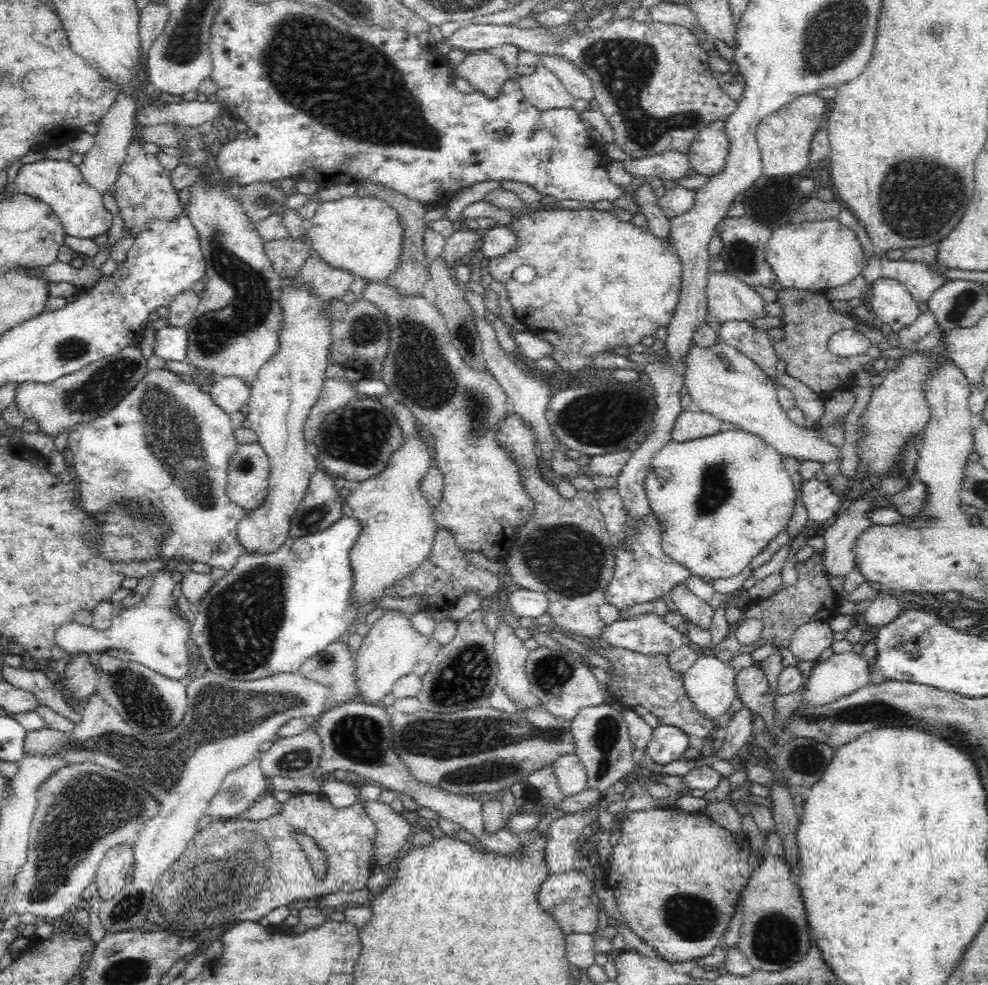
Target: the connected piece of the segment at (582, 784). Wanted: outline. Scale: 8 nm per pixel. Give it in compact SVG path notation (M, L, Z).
M575 753L559 755L555 758L552 767L564 796L574 796L587 789L586 769Z

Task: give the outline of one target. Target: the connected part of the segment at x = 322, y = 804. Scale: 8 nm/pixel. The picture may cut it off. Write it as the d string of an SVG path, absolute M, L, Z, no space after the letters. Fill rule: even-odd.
M303 792L300 795L292 796L284 804L281 804L279 811L276 811L274 816L269 816L259 821L236 818L212 820L204 830L200 830L194 835L194 838L187 844L187 850L183 853L183 856L170 864L170 868L160 873L160 881L157 882L157 885L153 889L153 898L156 898L153 901L158 906L158 912L152 912L152 916L160 916L160 922L158 924L164 926L164 931L172 934L180 934L182 930L196 932L196 930L206 930L212 924L220 924L220 926L222 924L230 924L230 920L252 920L258 922L275 908L286 906L290 902L296 902L297 900L309 901L312 898L317 900L319 897L326 896L326 894L336 894L336 892L364 890L364 888L367 888L368 878L370 878L372 867L375 864L372 861L372 854L374 854L374 836L376 836L376 825L374 825L374 821L368 816L368 813L363 809L363 806L358 800L348 806L348 808L338 810L333 807L328 797L322 792ZM298 834L303 834L303 836L310 838L311 842L314 842L315 846L318 846L318 850L322 851L323 856L325 856L325 869L321 877L316 875L310 863L310 857L302 847L300 841L298 841L298 837L296 837Z

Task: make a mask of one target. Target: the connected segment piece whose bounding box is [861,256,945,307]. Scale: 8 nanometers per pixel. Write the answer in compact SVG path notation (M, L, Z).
M873 256L863 265L861 276L864 276L867 284L882 277L896 279L905 286L919 306L925 307L927 301L945 283L944 277L932 270L930 266L933 265L940 266L940 263L934 261L926 264L902 259L890 261L887 258L878 260Z

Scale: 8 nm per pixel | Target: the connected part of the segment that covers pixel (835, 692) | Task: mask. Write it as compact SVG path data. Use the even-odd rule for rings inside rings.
M834 653L811 670L803 690L804 703L823 704L862 688L870 682L869 664L864 653Z

